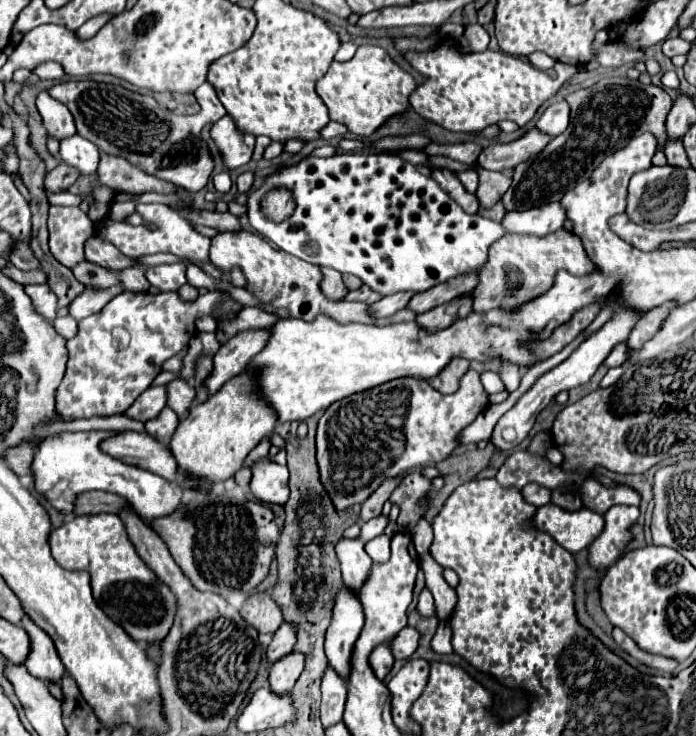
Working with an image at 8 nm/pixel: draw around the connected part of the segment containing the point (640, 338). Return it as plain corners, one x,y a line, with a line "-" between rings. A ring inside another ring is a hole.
662,305
658,309
652,309
648,315
644,315
642,319
636,321
636,325
632,327
630,331
630,337
628,337
628,345
630,345
630,351
638,351
644,341
648,341
662,325
664,317
668,315
668,311
672,309
674,305

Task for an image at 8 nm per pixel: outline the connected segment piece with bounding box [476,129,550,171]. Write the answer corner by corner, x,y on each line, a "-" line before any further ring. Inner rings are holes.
532,129
510,143
494,143
494,145
484,147
480,151
476,163
482,169
490,169
490,171
512,169
518,163
526,161
528,157
540,153
548,141
550,141
548,135
544,135
538,129

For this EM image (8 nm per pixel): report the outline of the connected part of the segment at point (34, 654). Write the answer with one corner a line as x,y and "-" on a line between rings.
24,617
22,619
22,627
28,631
30,639
32,639
32,651
26,659
26,669
28,673
32,673
34,677
42,679
42,681
54,681
54,683
60,683
62,677
66,675
66,669
56,653
56,647
52,643
52,639
42,631
38,629
30,617

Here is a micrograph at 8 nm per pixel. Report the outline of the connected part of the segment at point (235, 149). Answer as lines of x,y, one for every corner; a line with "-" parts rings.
228,114
212,125
210,135
224,155
224,165
228,169
236,169
250,161
256,137
252,137
250,133
240,133

